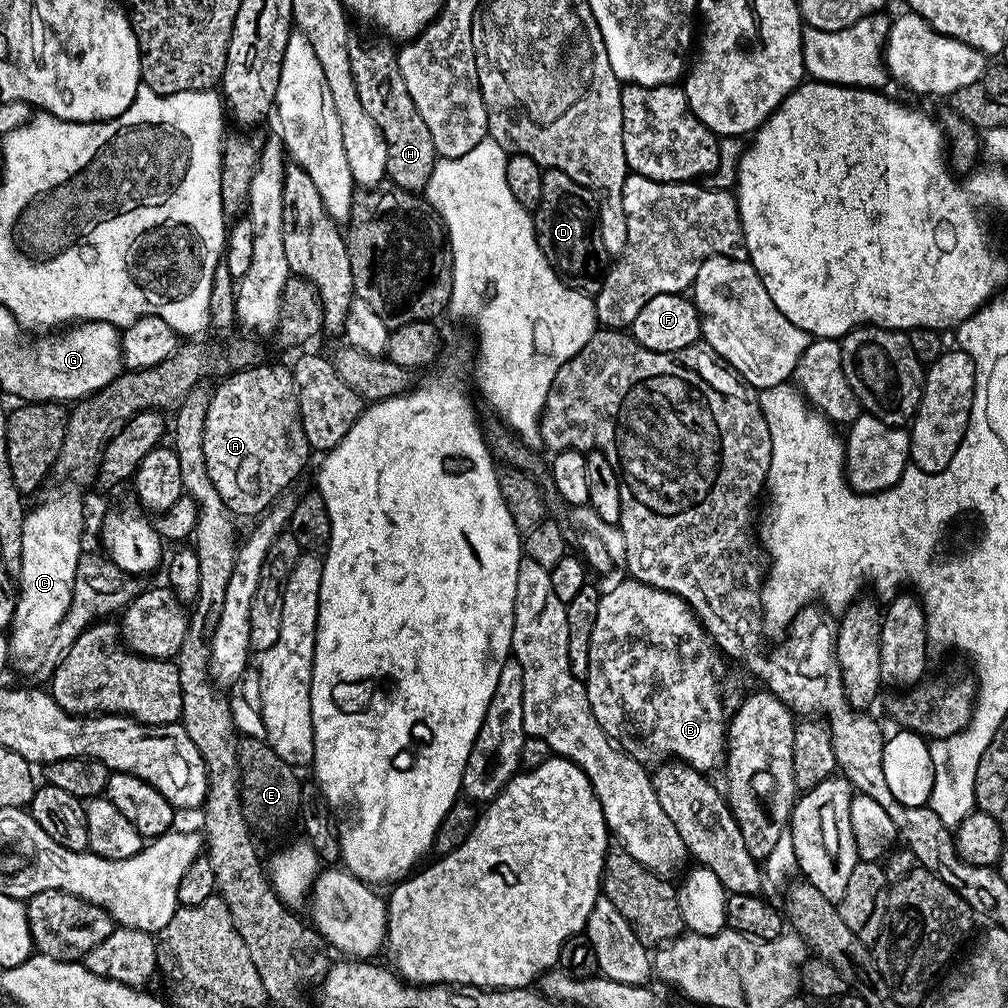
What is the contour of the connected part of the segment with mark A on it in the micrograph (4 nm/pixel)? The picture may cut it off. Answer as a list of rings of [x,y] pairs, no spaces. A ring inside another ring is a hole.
[[[268,364],[262,368],[256,367],[249,366],[233,371],[228,374],[228,377],[220,385],[215,385],[210,398],[210,406],[206,410],[206,430],[202,434],[202,454],[206,456],[206,470],[210,474],[210,482],[214,486],[214,490],[218,490],[218,494],[224,500],[224,507],[236,518],[241,518],[240,516],[253,516],[253,518],[256,518],[267,512],[277,500],[287,493],[284,491],[291,486],[292,480],[299,478],[300,471],[307,466],[308,455],[310,455],[310,449],[306,442],[306,430],[302,430],[302,414],[298,402],[298,390],[292,377],[292,368],[288,366],[286,368],[271,368]]]

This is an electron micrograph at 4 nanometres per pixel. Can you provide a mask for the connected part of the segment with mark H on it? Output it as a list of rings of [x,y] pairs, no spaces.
[[[379,39],[372,40],[369,44],[349,43],[350,70],[354,70],[354,86],[358,86],[358,98],[362,98],[362,107],[365,108],[366,114],[374,118],[374,126],[378,126],[380,133],[384,135],[387,179],[395,187],[420,194],[427,189],[430,174],[434,174],[434,166],[438,159],[434,138],[430,138],[430,126],[422,122],[422,114],[418,114],[418,106],[414,106],[414,98],[410,98],[406,82],[402,82],[402,70],[396,61],[397,49],[387,39]]]

